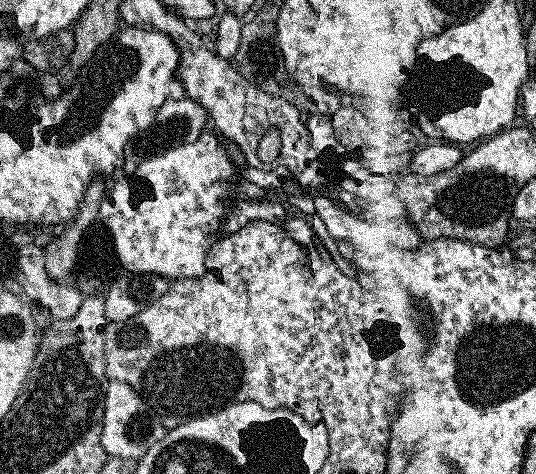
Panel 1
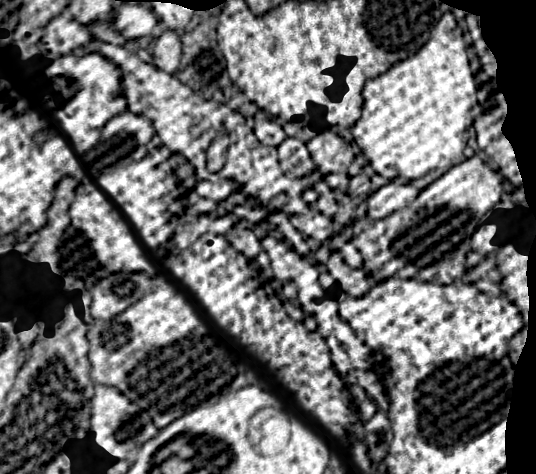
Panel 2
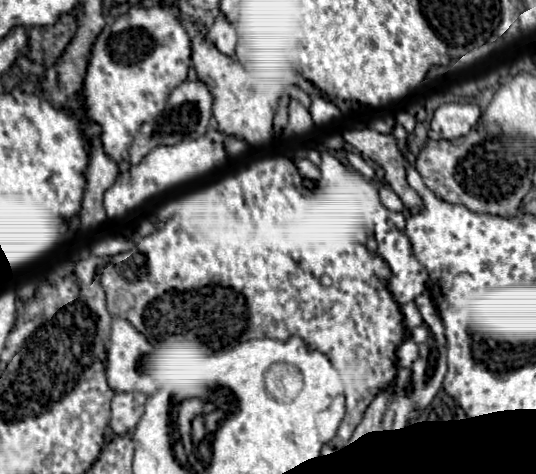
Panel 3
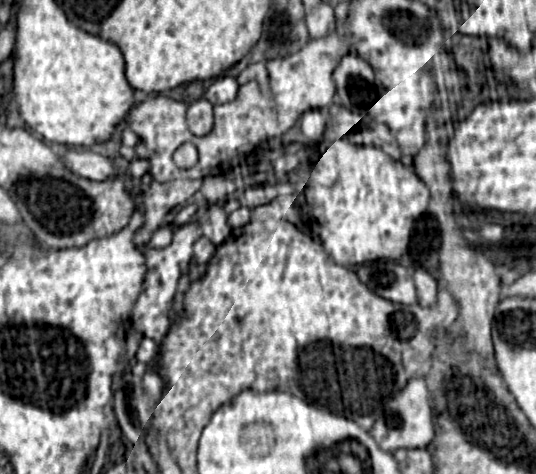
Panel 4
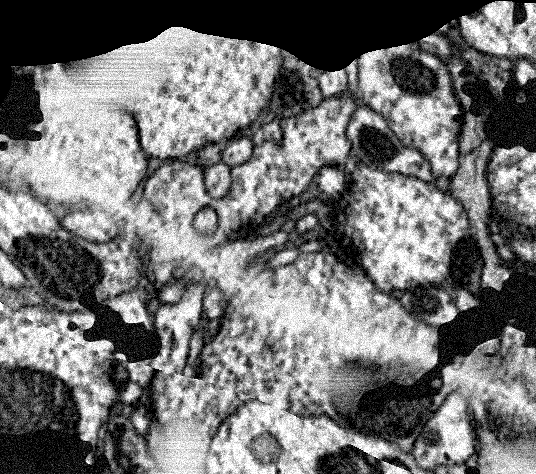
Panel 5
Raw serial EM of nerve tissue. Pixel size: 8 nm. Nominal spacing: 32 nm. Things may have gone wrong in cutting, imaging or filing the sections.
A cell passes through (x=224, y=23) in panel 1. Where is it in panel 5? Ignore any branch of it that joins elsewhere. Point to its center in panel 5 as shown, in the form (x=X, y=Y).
(x=333, y=83)

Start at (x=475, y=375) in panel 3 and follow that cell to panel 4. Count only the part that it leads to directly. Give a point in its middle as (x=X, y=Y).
(x=53, y=323)

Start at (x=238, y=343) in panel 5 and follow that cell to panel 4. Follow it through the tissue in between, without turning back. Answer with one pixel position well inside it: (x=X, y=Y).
(x=273, y=314)

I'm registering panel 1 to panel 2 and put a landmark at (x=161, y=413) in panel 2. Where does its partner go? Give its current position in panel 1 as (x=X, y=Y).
(x=167, y=418)

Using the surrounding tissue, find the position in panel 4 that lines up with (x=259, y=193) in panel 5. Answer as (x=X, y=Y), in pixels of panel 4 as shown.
(x=240, y=133)

